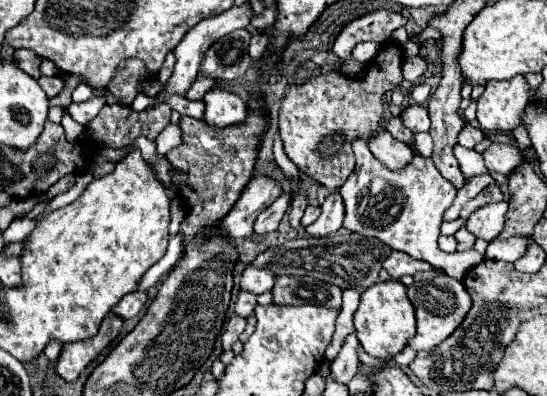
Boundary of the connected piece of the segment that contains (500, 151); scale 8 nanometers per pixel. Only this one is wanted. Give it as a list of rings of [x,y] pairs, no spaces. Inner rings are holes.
[[[493,142],[485,152],[485,166],[489,172],[499,172],[503,176],[511,176],[519,166],[525,164],[523,152],[519,152],[515,146]]]

